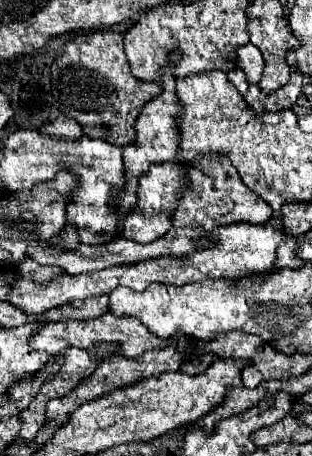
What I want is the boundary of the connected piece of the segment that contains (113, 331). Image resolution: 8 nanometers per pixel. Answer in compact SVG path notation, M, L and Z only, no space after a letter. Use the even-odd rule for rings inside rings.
M107 312L105 316L99 316L99 318L93 318L93 320L65 320L65 322L43 324L43 326L39 326L39 332L31 336L29 346L33 350L45 350L47 354L55 356L55 354L61 354L63 350L67 350L71 346L89 350L89 348L93 348L95 342L117 342L117 344L121 344L121 354L125 354L129 358L139 356L145 350L151 350L155 346L169 344L169 340L167 342L155 340L155 336L137 318L117 318L117 316Z

